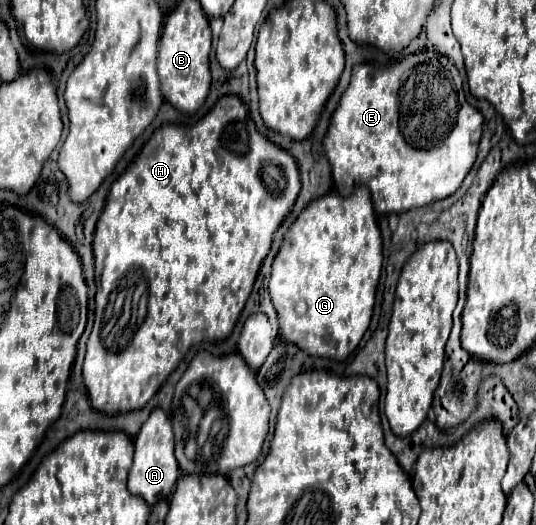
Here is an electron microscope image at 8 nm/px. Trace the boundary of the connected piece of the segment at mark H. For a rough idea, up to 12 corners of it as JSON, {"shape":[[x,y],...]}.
{"shape":[[237,95],[163,125],[93,237],[93,409],[231,335],[299,191]]}

